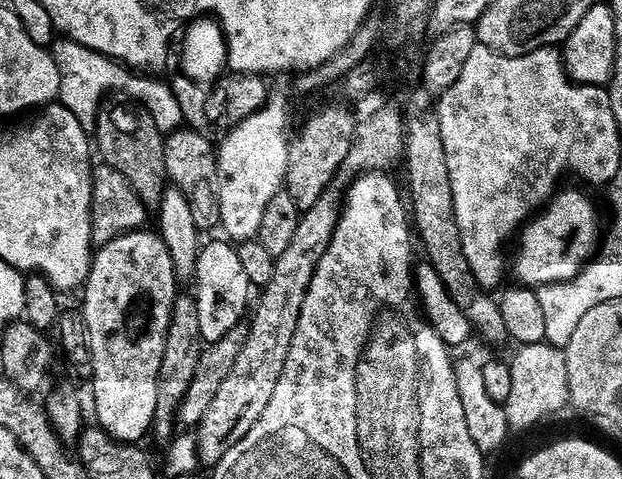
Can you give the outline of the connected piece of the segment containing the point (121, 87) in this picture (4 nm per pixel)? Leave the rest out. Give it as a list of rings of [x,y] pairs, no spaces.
[[[57,40],[54,45],[52,44],[51,51],[61,78],[59,102],[75,115],[86,131],[96,129],[98,114],[107,98],[105,96],[111,92],[123,92],[127,95],[124,97],[141,105],[151,114],[151,118],[154,118],[156,126],[163,134],[176,132],[184,125],[184,105],[177,102],[170,85],[159,81],[159,78],[131,71],[108,56],[99,55],[90,48],[75,43],[74,40]]]

